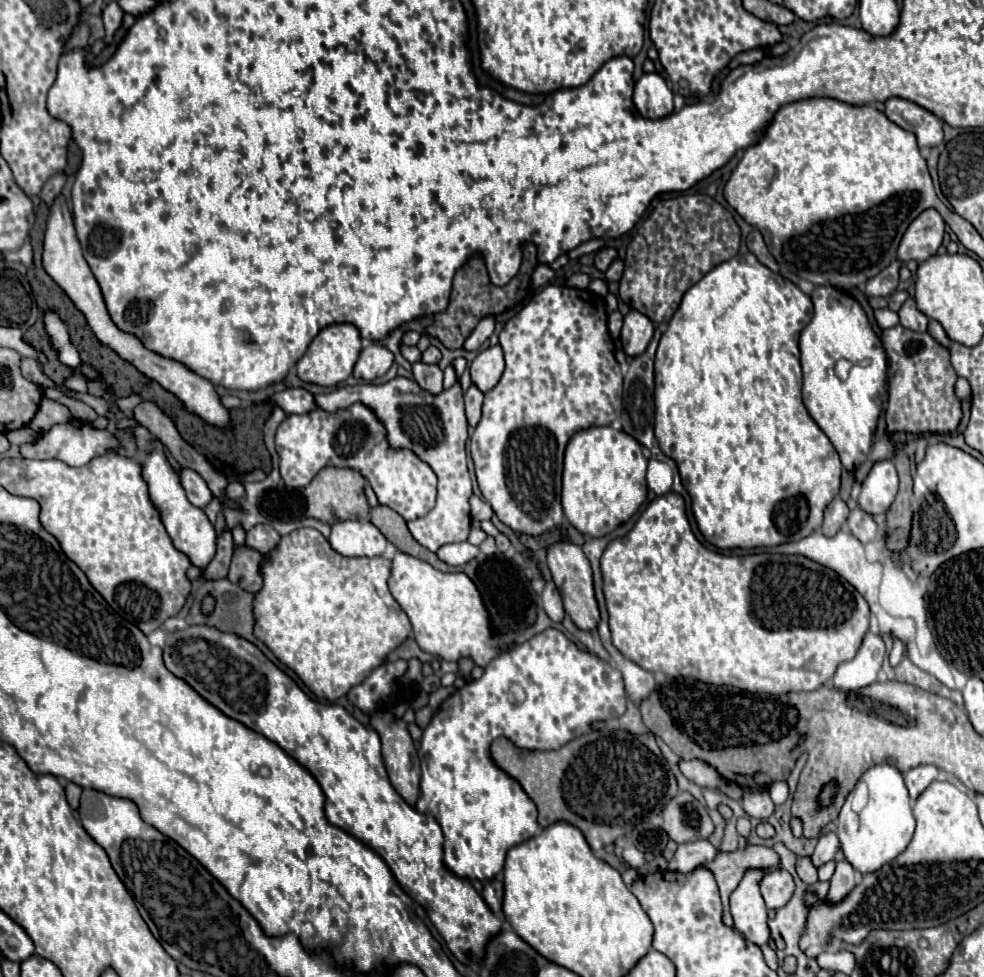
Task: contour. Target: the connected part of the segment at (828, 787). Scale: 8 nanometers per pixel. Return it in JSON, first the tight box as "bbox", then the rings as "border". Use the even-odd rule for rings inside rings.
{"bbox":[818,780,838,808],"border":[[[830,780],[828,784],[822,786],[822,790],[818,794],[818,806],[820,808],[828,808],[834,802],[836,794],[838,794],[838,784],[836,784],[836,780]]]}

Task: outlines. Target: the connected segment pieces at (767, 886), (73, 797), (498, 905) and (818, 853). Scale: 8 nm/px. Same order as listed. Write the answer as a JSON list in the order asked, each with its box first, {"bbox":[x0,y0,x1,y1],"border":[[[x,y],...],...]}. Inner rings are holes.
[{"bbox":[760,868,794,910],"border":[[[782,868],[768,870],[764,874],[764,878],[762,878],[762,884],[760,884],[766,906],[770,910],[782,908],[790,900],[792,892],[794,892],[792,884],[794,884],[794,880],[792,880],[792,876],[786,870],[782,870]]]},{"bbox":[66,782,82,810],"border":[[[72,782],[66,784],[66,798],[68,798],[68,804],[70,804],[72,810],[78,810],[80,794],[82,794],[82,788],[78,784],[72,784]]]},{"bbox":[482,880,504,914],"border":[[[492,880],[492,882],[486,882],[482,891],[482,897],[486,900],[486,904],[490,906],[490,910],[494,914],[500,914],[502,912],[504,896],[503,883],[500,880]]]},{"bbox":[812,834,840,868],"border":[[[824,834],[824,836],[820,836],[818,838],[818,846],[816,846],[814,854],[812,854],[812,864],[816,868],[820,868],[822,864],[834,860],[838,848],[840,848],[840,844],[838,844],[836,834]]]}]

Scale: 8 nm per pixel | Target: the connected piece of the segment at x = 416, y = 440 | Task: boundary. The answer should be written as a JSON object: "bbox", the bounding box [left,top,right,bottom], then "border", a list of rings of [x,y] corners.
{"bbox":[314,376,472,552],"border":[[[396,376],[394,380],[378,386],[374,384],[342,386],[330,394],[314,396],[314,402],[318,408],[326,412],[348,408],[354,402],[366,404],[368,408],[376,410],[384,426],[388,426],[388,440],[392,442],[392,446],[408,446],[412,452],[416,452],[420,458],[424,458],[424,462],[432,466],[432,470],[438,476],[436,506],[424,518],[408,522],[408,530],[418,544],[422,544],[430,552],[436,552],[444,544],[468,540],[468,532],[470,532],[468,498],[472,496],[472,482],[466,466],[468,422],[464,414],[462,390],[458,382],[450,390],[442,390],[442,394],[432,396],[426,390],[420,390],[416,382]]]}

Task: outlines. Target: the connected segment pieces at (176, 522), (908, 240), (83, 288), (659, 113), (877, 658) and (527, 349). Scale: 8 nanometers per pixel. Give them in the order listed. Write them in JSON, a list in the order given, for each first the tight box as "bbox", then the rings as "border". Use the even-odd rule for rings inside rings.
[{"bbox":[120,416,216,568],"border":[[[120,416],[120,428],[128,428],[132,426],[134,428],[134,436],[138,440],[138,446],[140,450],[144,450],[148,456],[142,464],[142,474],[144,474],[144,480],[148,482],[148,488],[150,488],[150,498],[152,502],[156,504],[156,508],[160,510],[162,514],[162,522],[164,522],[164,528],[168,530],[174,546],[184,552],[194,566],[200,566],[200,568],[206,568],[206,564],[214,558],[214,552],[216,552],[216,532],[214,532],[214,526],[208,522],[206,514],[192,506],[180,486],[180,478],[178,474],[174,472],[174,468],[168,464],[164,452],[162,452],[162,444],[158,440],[152,440],[152,434],[144,428],[144,426],[136,426],[136,422]]]},{"bbox":[898,208,944,264],"border":[[[934,208],[924,210],[906,228],[898,246],[898,260],[902,264],[906,264],[908,260],[926,262],[940,248],[942,236],[944,236],[944,220],[938,214],[938,210]]]},{"bbox":[42,196,228,426],"border":[[[58,196],[54,200],[54,206],[52,206],[52,212],[50,212],[50,218],[48,218],[48,228],[46,228],[46,238],[44,238],[44,252],[42,252],[42,260],[44,260],[44,268],[48,272],[48,276],[68,294],[68,298],[76,304],[76,308],[86,316],[92,332],[98,336],[98,340],[106,346],[110,346],[118,356],[122,356],[126,362],[132,362],[142,374],[146,374],[148,378],[156,380],[160,386],[164,386],[166,390],[170,390],[172,394],[176,394],[186,410],[194,412],[196,416],[204,418],[206,422],[212,422],[214,426],[228,426],[228,410],[220,404],[220,398],[214,390],[214,386],[198,376],[196,372],[192,372],[190,368],[186,368],[184,364],[176,362],[176,360],[170,360],[170,358],[164,358],[152,350],[148,350],[142,340],[130,332],[124,332],[120,330],[108,310],[106,310],[106,302],[104,302],[104,296],[100,292],[100,286],[92,274],[92,270],[88,268],[84,256],[82,256],[82,250],[80,250],[80,242],[76,238],[76,232],[74,232],[74,224],[72,224],[72,216],[68,212],[68,206],[64,202],[62,196]]]},{"bbox":[634,72,674,120],"border":[[[656,72],[644,74],[634,86],[634,104],[642,118],[658,120],[674,112],[674,94]]]},{"bbox":[832,632,886,692],"border":[[[866,632],[858,654],[850,662],[838,666],[832,678],[832,686],[842,692],[852,692],[874,684],[878,680],[884,656],[886,656],[886,646],[882,636]]]},{"bbox":[470,286,622,536],"border":[[[546,286],[500,332],[506,368],[500,382],[484,394],[482,420],[470,438],[470,454],[484,500],[502,524],[520,534],[540,536],[562,524],[562,464],[570,438],[592,426],[610,426],[622,412],[622,372],[614,358],[606,318],[604,298],[590,290]]]}]

